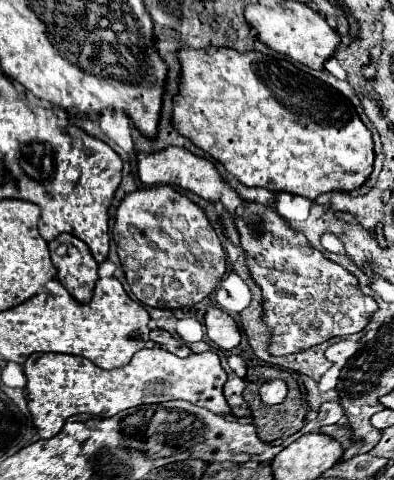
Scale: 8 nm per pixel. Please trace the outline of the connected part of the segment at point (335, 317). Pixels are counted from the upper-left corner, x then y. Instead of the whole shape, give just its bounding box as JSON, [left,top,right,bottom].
[235,202,377,356]

